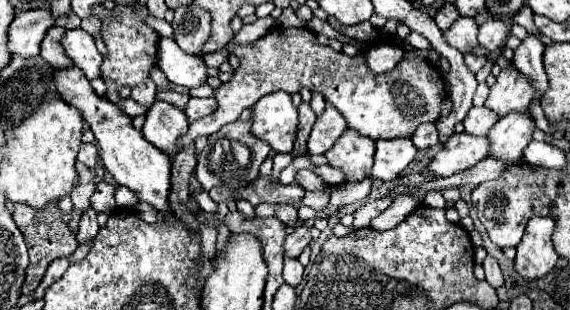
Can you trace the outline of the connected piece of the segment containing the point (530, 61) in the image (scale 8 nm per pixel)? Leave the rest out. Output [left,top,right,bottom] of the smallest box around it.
[513,35,549,97]

